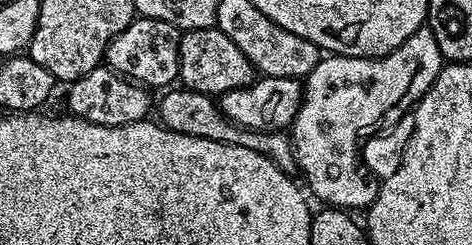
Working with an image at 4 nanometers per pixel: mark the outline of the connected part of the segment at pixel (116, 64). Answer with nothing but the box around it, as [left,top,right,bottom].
[104,16,182,90]

